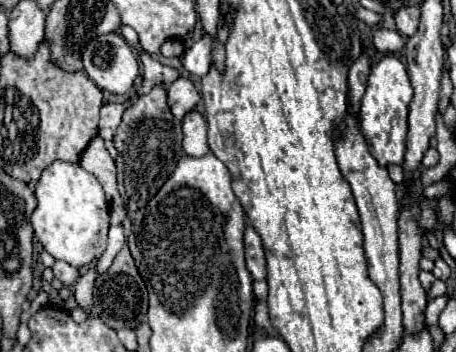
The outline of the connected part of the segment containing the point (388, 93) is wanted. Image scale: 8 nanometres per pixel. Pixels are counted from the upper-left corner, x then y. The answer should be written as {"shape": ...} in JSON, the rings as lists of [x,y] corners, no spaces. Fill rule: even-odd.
{"shape":[[[382,57],[372,65],[366,93],[360,101],[360,127],[370,143],[370,151],[380,167],[402,165],[406,155],[406,135],[408,135],[408,109],[412,101],[412,87],[406,67],[396,57]]]}

